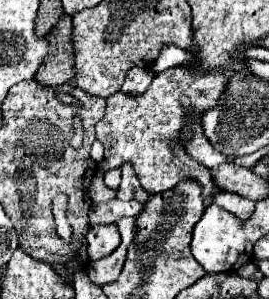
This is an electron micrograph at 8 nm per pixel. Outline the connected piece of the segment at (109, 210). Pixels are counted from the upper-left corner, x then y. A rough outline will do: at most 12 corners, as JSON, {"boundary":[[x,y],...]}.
{"boundary":[[121,199],[91,205],[89,225],[137,217],[145,203]]}

